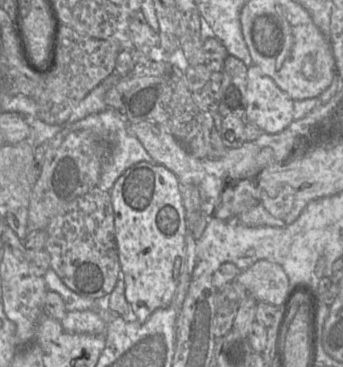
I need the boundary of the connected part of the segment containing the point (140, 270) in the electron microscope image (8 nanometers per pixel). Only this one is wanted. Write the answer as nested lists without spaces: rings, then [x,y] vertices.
[[[139,162],[128,168],[114,183],[111,191],[111,202],[114,211],[114,227],[115,240],[117,244],[117,253],[121,267],[121,275],[125,282],[125,297],[131,305],[136,316],[136,320],[140,323],[146,322],[149,317],[160,308],[166,308],[172,304],[172,300],[180,281],[181,274],[185,271],[186,254],[185,254],[185,236],[187,233],[186,212],[183,205],[182,195],[180,191],[180,182],[177,176],[165,166],[156,162]]]

